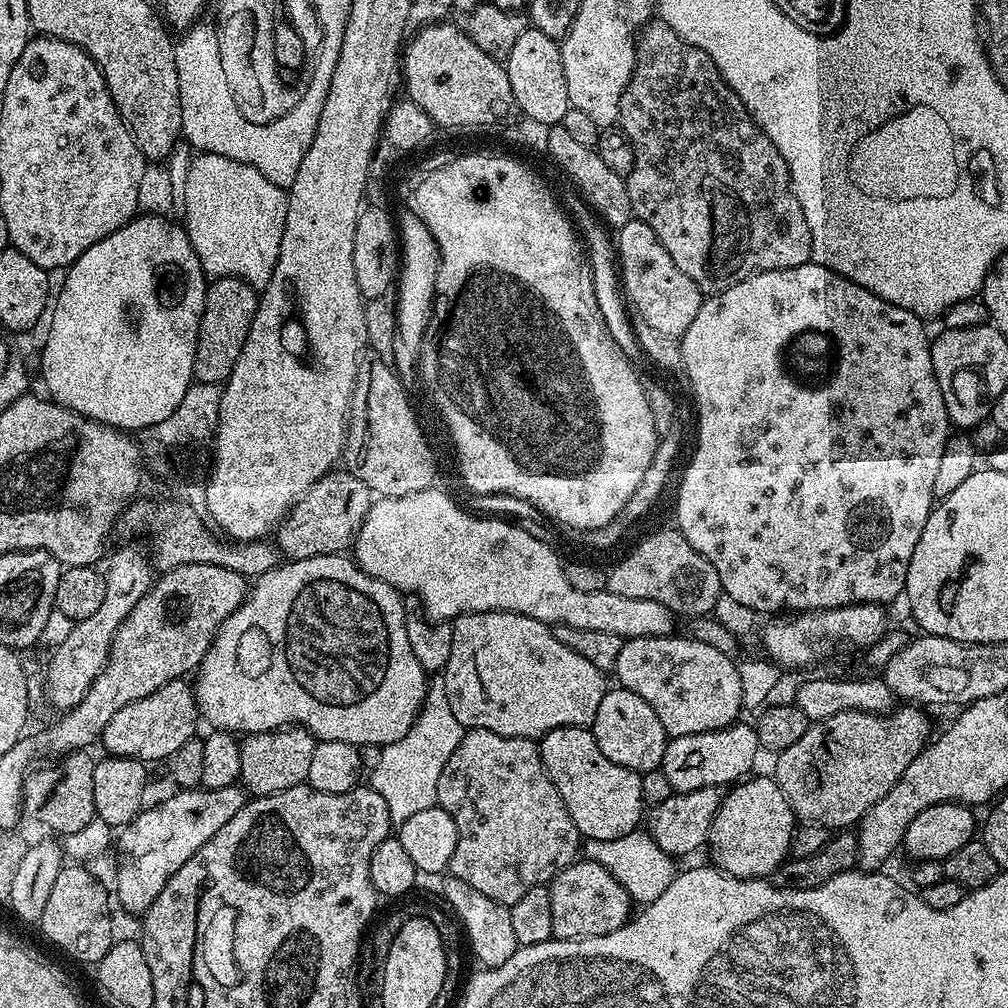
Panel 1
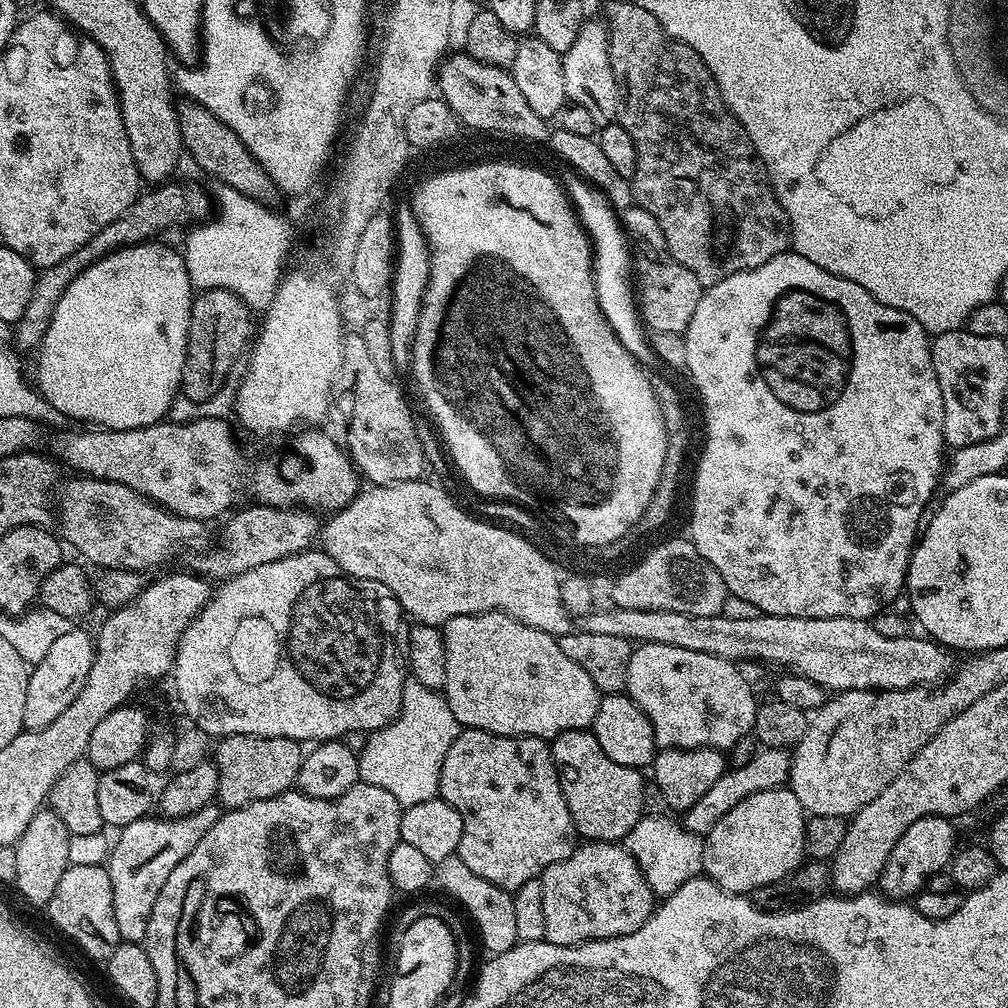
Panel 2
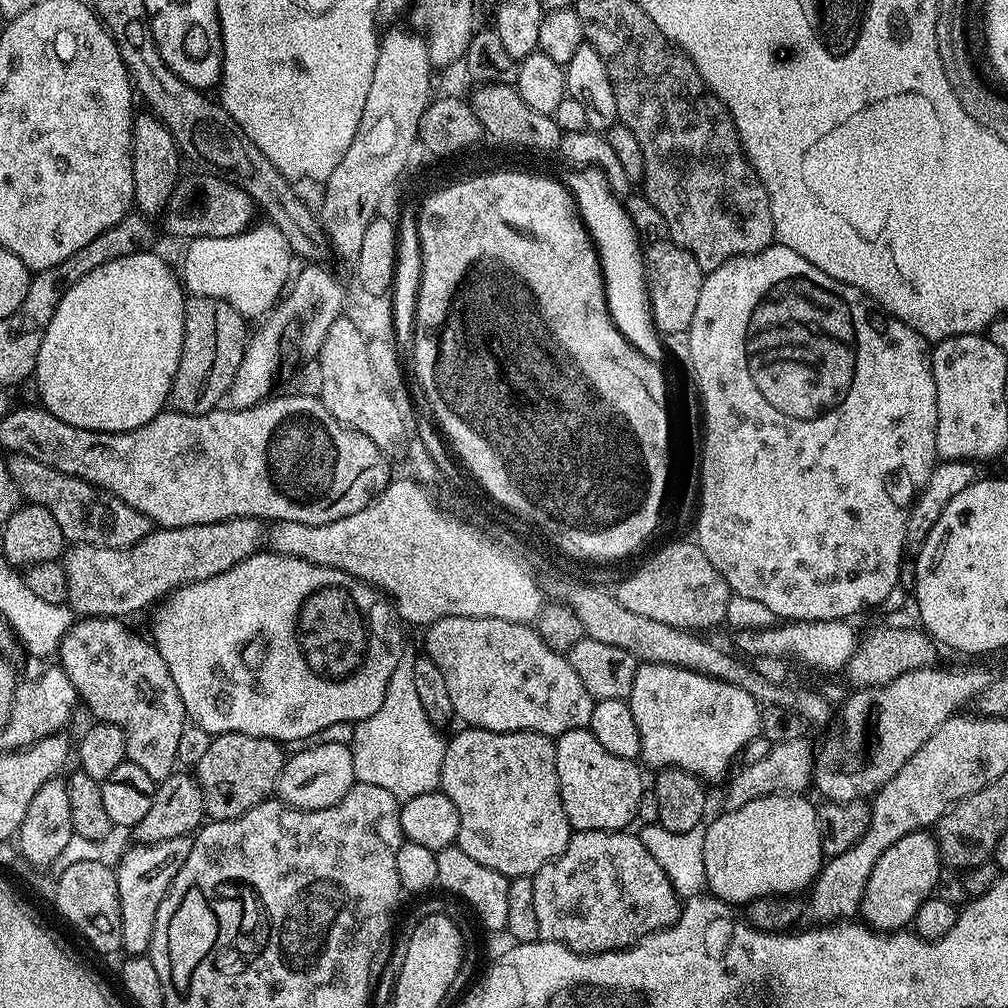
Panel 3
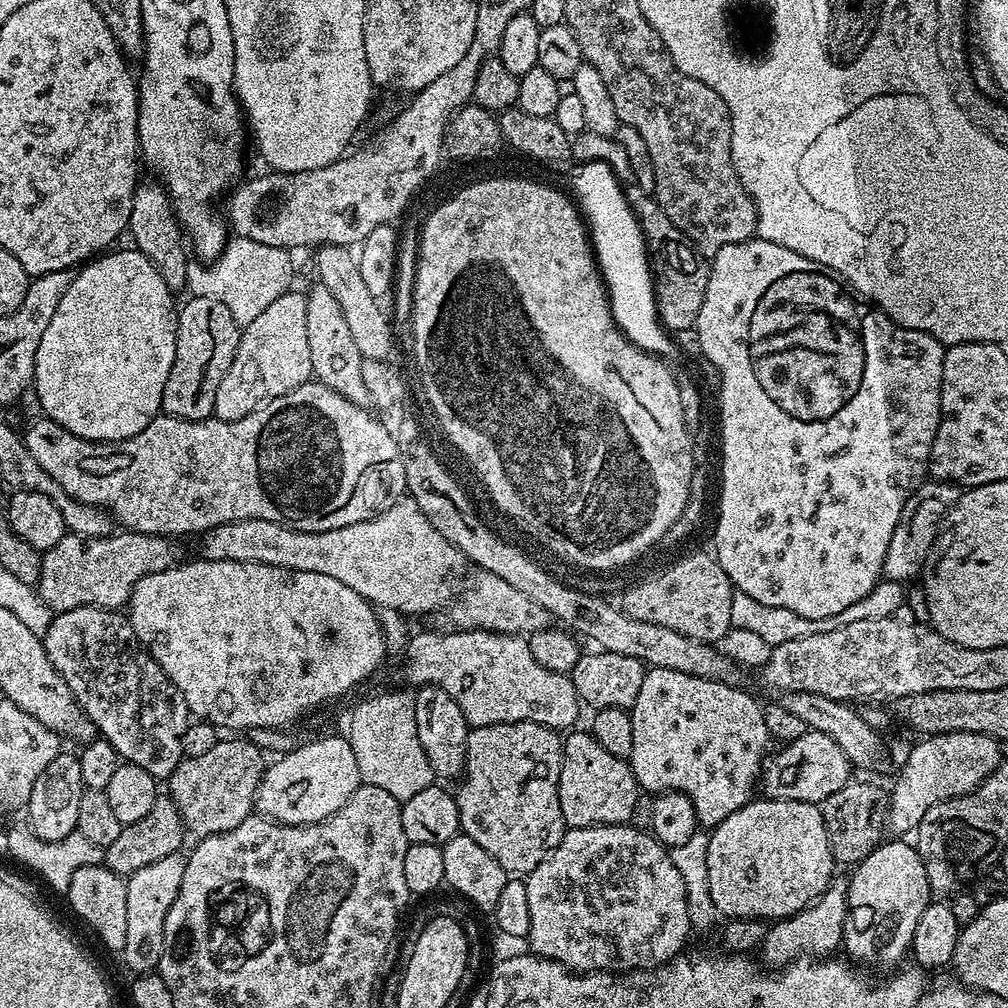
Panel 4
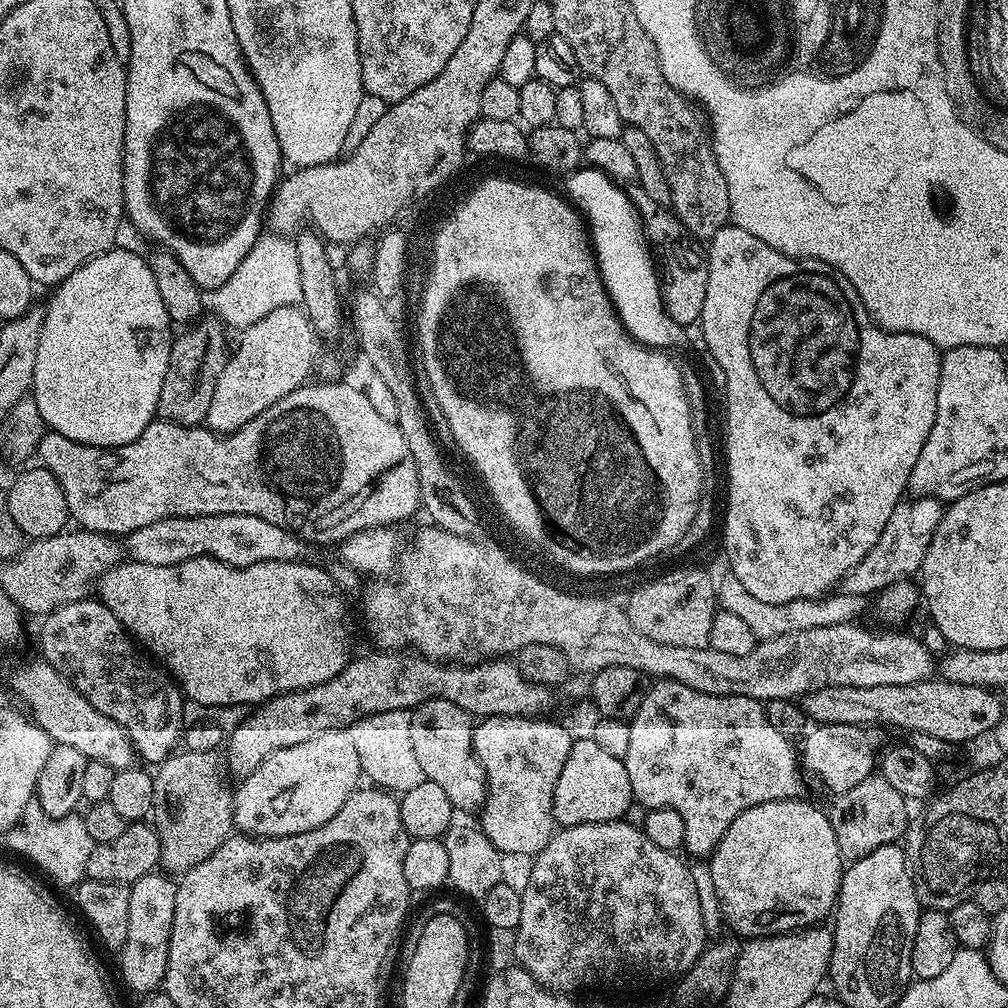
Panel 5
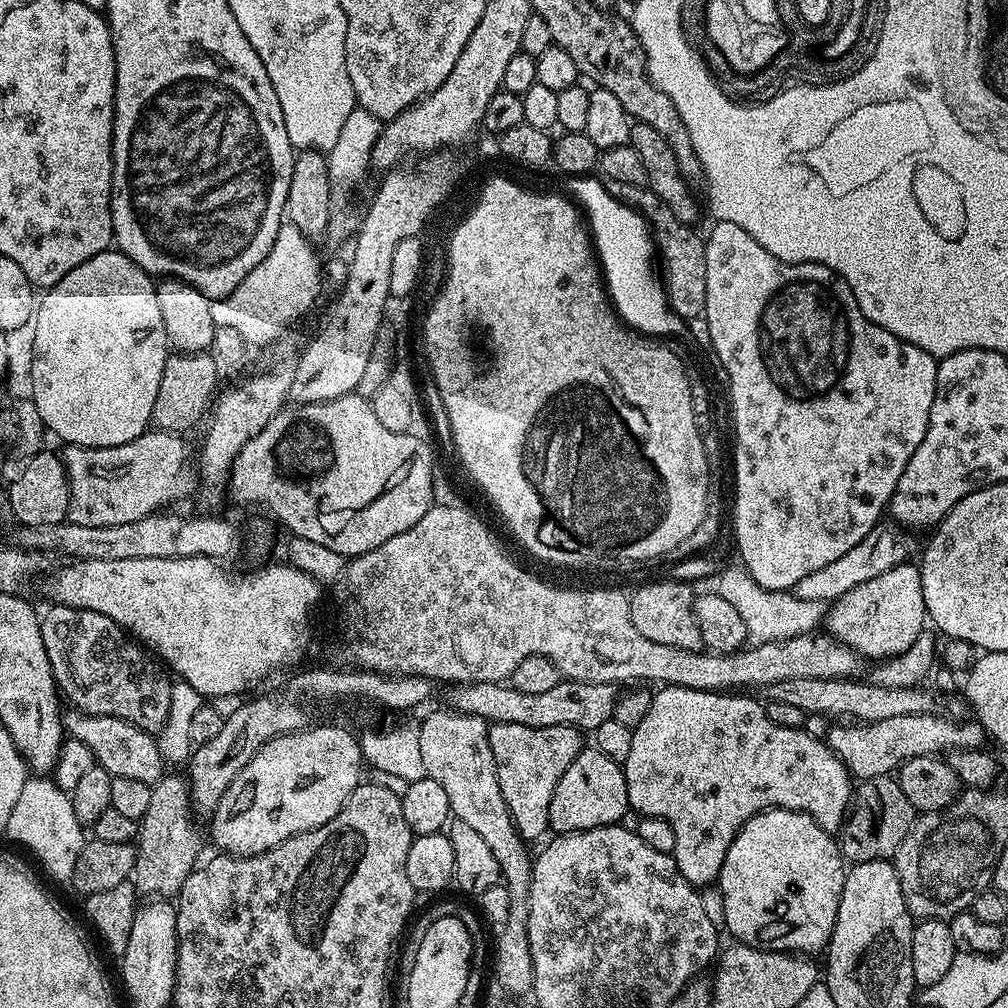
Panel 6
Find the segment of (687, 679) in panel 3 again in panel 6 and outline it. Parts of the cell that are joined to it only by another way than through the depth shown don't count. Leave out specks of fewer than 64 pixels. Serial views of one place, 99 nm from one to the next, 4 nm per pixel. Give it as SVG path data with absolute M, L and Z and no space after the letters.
M669 684L659 690L661 692L657 691L652 697L650 711L647 712L646 718L642 718L642 722L638 722L638 726L632 730L630 754L622 767L626 778L629 808L639 812L641 816L661 816L666 818L666 822L670 822L670 826L674 826L672 855L676 857L676 865L682 878L686 878L686 882L690 882L693 886L715 885L720 878L722 862L726 862L726 850L730 850L730 842L734 842L741 826L768 808L785 808L795 812L805 812L810 814L810 818L814 818L814 822L818 822L818 826L822 826L822 830L833 834L839 833L840 829L843 828L852 806L854 778L819 735L804 728L787 728L770 722L767 707L763 703L759 704L758 701L751 700L748 696L736 696L740 694L729 694L727 691L703 692L693 688L683 688L677 684Z

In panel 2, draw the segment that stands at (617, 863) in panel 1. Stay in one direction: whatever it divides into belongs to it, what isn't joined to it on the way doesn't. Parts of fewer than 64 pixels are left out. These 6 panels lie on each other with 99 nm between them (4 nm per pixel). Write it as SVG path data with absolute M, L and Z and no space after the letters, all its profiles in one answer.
M671 815L641 816L640 821L626 834L622 841L624 849L638 862L644 872L650 890L657 898L667 898L678 890L678 886L686 886L694 877L704 870L704 841L695 832L684 827L679 819Z

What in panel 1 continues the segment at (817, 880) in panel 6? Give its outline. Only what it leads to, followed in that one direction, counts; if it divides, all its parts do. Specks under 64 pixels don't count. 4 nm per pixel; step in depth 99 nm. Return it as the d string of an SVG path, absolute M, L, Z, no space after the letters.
M771 775L745 779L724 792L718 814L708 828L707 847L712 847L711 863L722 872L743 880L771 877L789 859L792 831L798 817Z

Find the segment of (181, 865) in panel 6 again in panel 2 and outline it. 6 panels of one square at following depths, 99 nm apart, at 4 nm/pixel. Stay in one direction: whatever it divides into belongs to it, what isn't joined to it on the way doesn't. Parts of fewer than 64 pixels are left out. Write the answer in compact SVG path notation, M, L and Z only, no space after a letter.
M250 734L219 737L214 744L214 763L218 770L216 800L225 809L241 808L250 802L262 802L289 791L295 785L296 775L305 758L300 748L301 745L290 738Z

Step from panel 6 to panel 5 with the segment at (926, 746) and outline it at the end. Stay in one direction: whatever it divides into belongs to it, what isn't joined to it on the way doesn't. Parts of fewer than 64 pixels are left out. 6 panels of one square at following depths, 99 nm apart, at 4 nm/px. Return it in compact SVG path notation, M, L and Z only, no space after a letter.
M816 724L809 727L799 741L799 763L809 777L812 775L831 794L849 792L858 786L858 782L873 775L885 747L880 732L883 731L879 727L862 724Z

